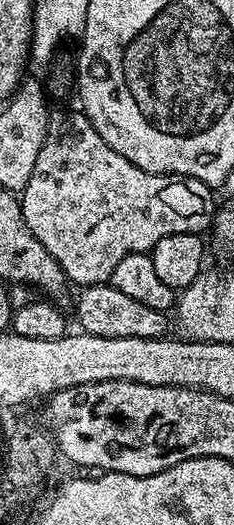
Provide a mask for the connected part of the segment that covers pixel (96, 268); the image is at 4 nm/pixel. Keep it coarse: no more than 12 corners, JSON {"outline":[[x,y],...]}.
{"outline":[[51,117],[24,220],[75,287],[209,231],[211,187]]}

